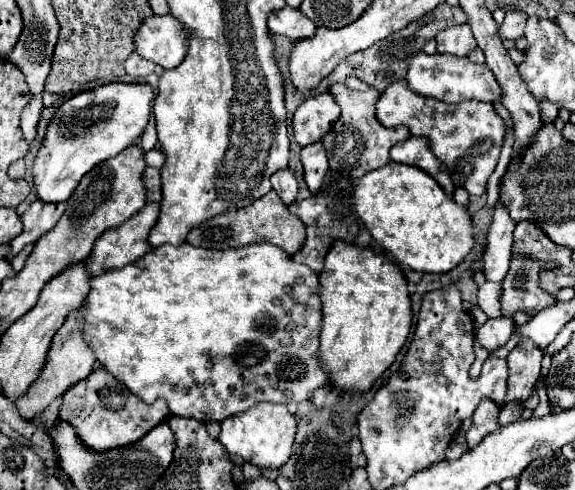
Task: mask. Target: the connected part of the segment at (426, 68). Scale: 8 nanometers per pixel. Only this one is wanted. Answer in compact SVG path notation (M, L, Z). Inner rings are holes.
M418 53L408 67L406 81L412 91L426 95L426 97L440 99L444 103L462 103L468 99L494 103L500 99L500 87L494 79L492 71L486 65L472 63L468 57L452 57L452 55L440 55L440 53L436 53L436 55Z

